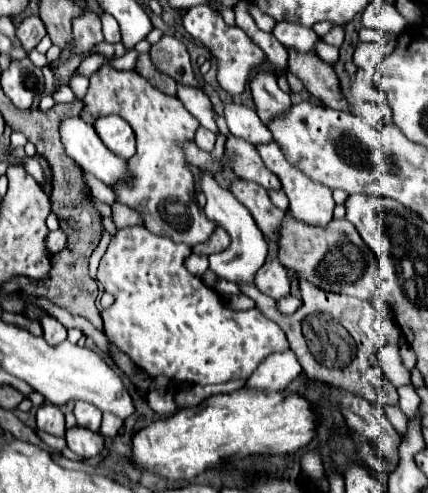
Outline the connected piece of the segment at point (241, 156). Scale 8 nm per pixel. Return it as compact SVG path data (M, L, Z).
M229 135L225 141L225 153L229 155L231 171L237 177L255 181L265 189L281 189L275 175L271 175L263 167L263 161L259 159L259 153L255 151L255 147L251 147L251 143L243 143L243 139Z

